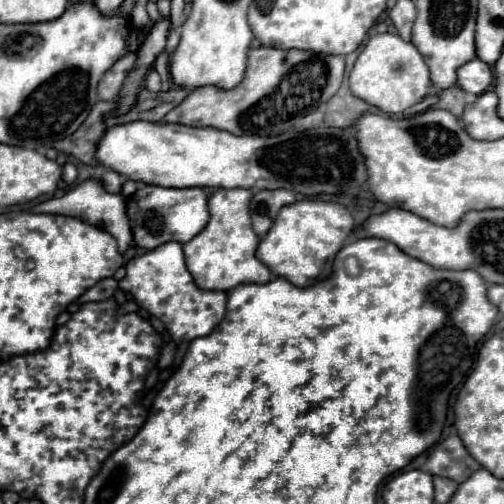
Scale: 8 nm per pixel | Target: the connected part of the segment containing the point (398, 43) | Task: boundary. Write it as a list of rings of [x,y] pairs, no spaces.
[[[374,34],[360,52],[352,72],[350,72],[350,90],[354,96],[366,100],[372,106],[378,106],[388,114],[402,114],[410,106],[418,104],[426,94],[430,94],[430,74],[428,66],[412,42],[402,40],[398,34]]]

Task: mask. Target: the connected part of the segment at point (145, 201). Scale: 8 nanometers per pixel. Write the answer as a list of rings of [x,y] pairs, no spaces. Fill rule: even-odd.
[[[140,184],[138,190],[126,202],[126,214],[134,232],[134,242],[152,250],[154,246],[166,242],[188,242],[196,234],[200,234],[208,222],[208,196],[204,188],[162,188]]]

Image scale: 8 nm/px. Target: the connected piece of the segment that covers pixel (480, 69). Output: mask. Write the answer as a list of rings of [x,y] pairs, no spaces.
[[[474,58],[472,62],[466,62],[462,68],[458,68],[458,86],[472,94],[482,94],[492,84],[492,68],[482,62],[480,58]]]

